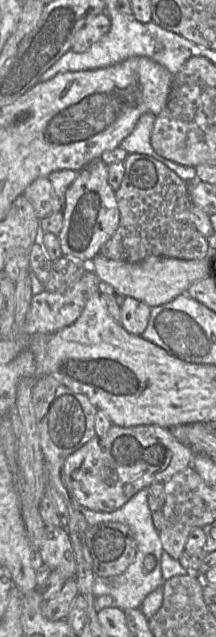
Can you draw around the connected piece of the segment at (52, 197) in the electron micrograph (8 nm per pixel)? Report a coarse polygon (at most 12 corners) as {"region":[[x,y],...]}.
{"region":[[47,177],[34,180],[23,195],[39,219],[63,209]]}

